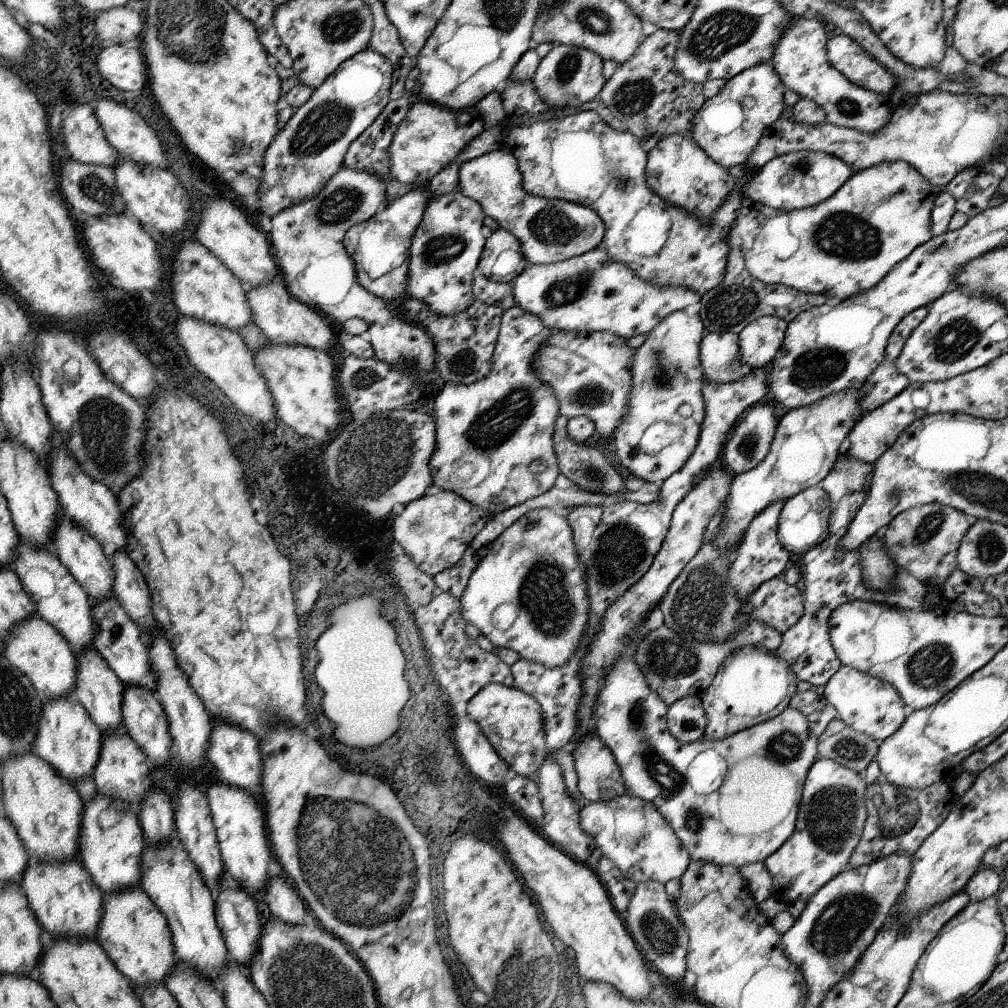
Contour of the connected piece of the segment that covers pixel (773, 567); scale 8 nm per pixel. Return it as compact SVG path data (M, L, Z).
M777 500L773 504L769 504L745 530L743 540L737 546L735 552L735 560L727 570L727 586L737 590L737 596L741 600L745 600L751 592L755 592L763 582L773 580L777 576L781 576L787 568L789 568L789 552L783 548L779 536L777 536L777 528L779 528L779 516L783 510L785 502Z

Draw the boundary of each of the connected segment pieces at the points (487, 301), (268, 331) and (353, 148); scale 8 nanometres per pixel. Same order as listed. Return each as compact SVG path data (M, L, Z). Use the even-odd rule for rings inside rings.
M475 274L473 278L473 298L483 302L485 306L497 306L503 312L515 306L513 300L513 284L499 284L499 282L491 282L479 274Z
M273 276L267 284L257 286L255 290L247 290L249 298L249 308L253 316L253 324L263 332L263 336L269 340L269 344L295 344L295 346L307 346L311 350L327 352L331 348L331 332L325 326L325 322L307 306L297 302L287 286L283 286L281 276ZM329 346L329 348L327 348Z
M403 94L399 100L395 102L389 102L385 104L383 112L377 116L377 120L373 120L373 124L369 124L369 128L365 128L365 132L361 132L361 136L349 146L347 154L345 154L345 168L351 168L351 170L359 170L359 172L367 172L367 174L373 174L377 176L379 180L385 182L385 204L393 202L395 198L407 194L413 190L413 186L407 186L407 184L401 184L401 182L395 182L391 178L391 170L389 170L389 146L391 146L391 140L393 140L393 134L397 130L397 126L401 124L401 120L405 118L407 110L409 110L409 102L407 102L409 94Z

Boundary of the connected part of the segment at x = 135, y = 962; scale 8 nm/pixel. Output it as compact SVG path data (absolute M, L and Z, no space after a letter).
M139 888L121 890L103 894L105 896L105 908L101 916L101 924L97 928L97 944L109 952L109 960L121 968L121 974L129 976L139 986L151 986L155 982L161 982L165 986L167 974L177 964L173 934L169 928L169 922L165 920L165 914L149 900L149 896Z

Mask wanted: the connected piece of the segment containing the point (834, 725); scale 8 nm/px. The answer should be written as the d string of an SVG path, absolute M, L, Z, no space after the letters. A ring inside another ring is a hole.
M833 718L817 740L819 740L819 758L835 760L837 764L857 774L869 768L879 750L879 742L875 742L869 734L853 730L839 718Z

